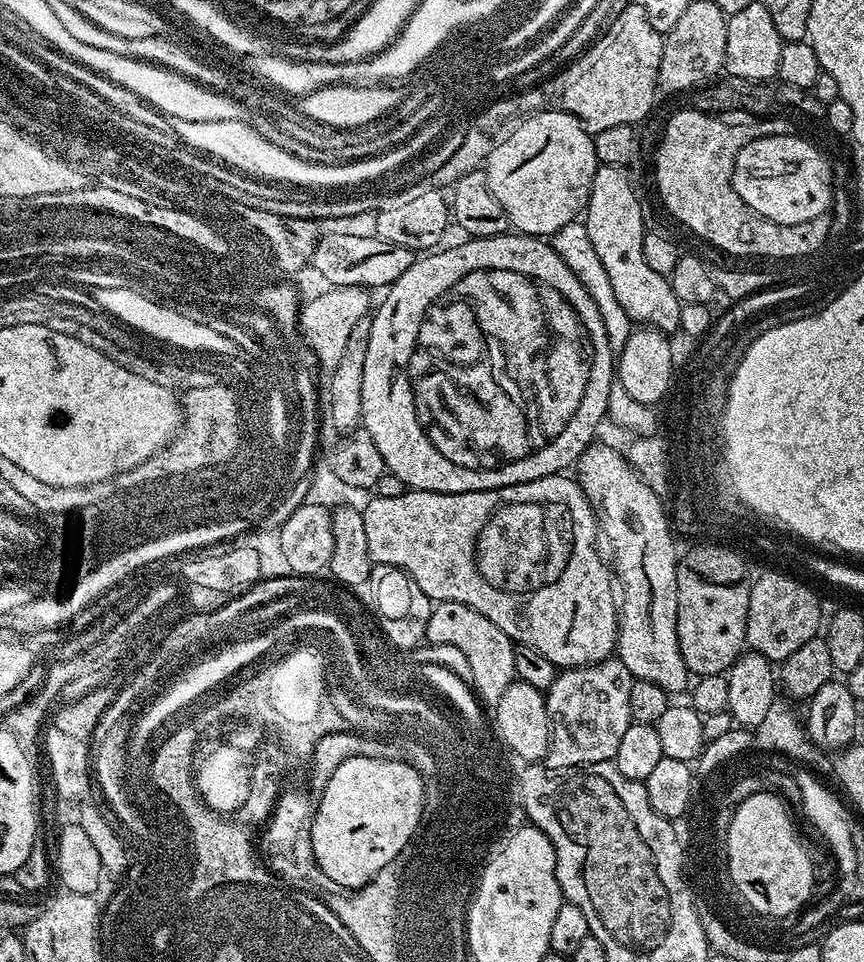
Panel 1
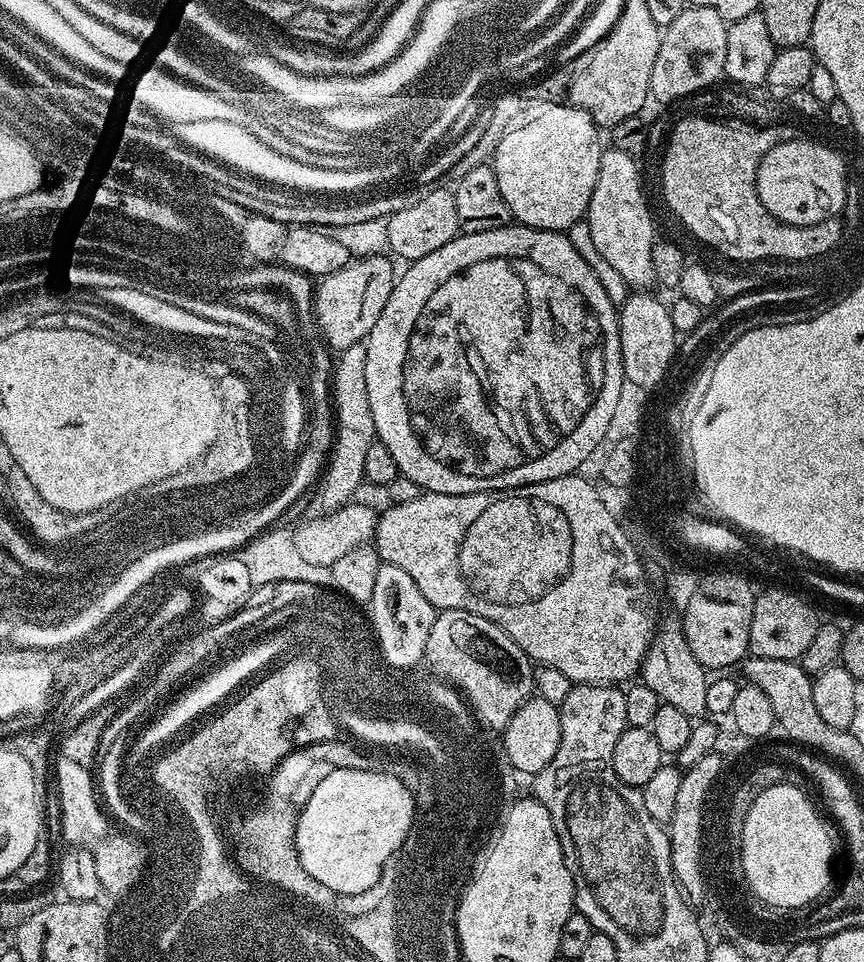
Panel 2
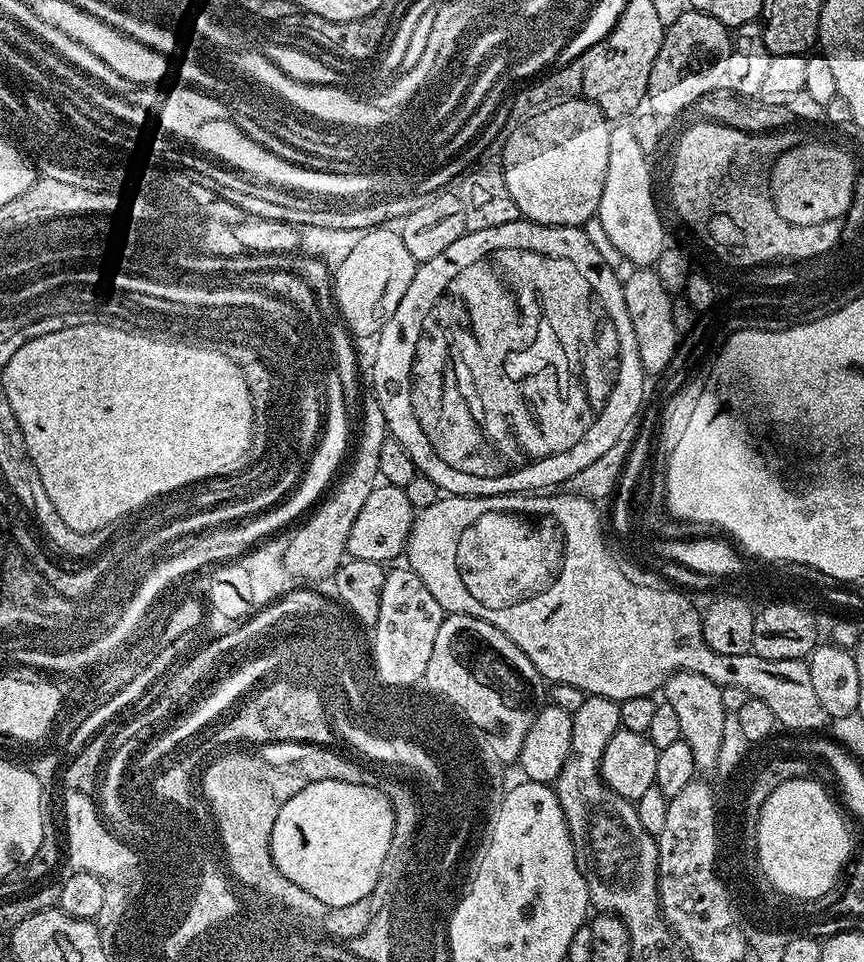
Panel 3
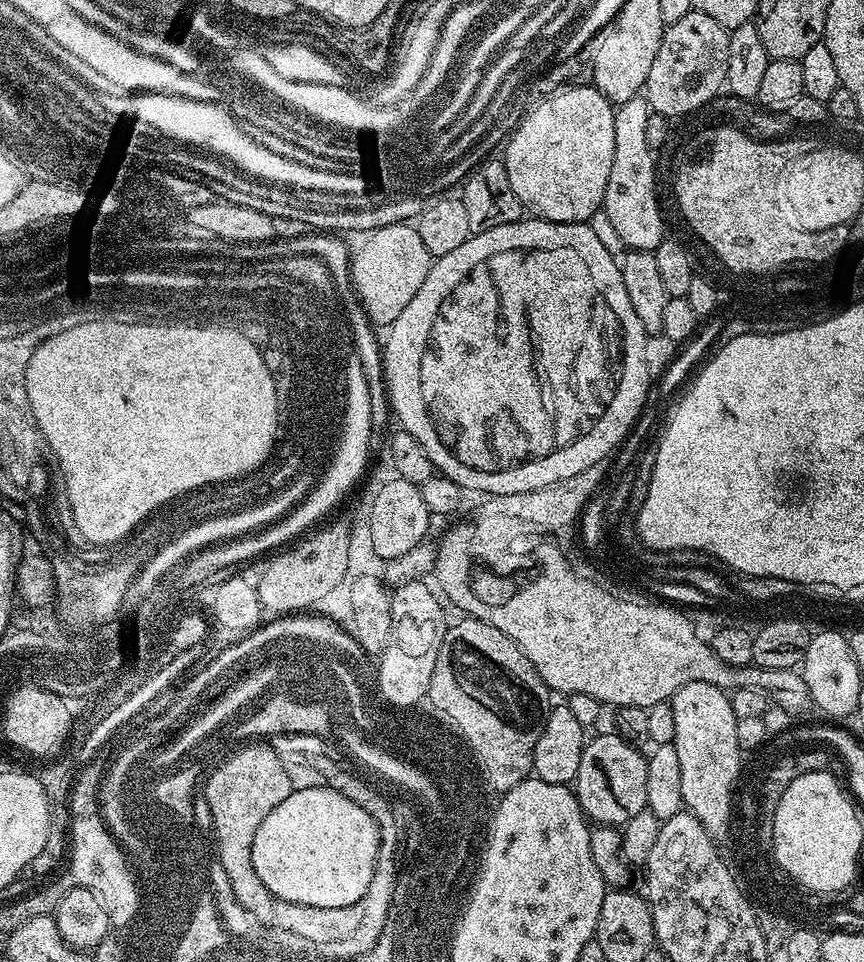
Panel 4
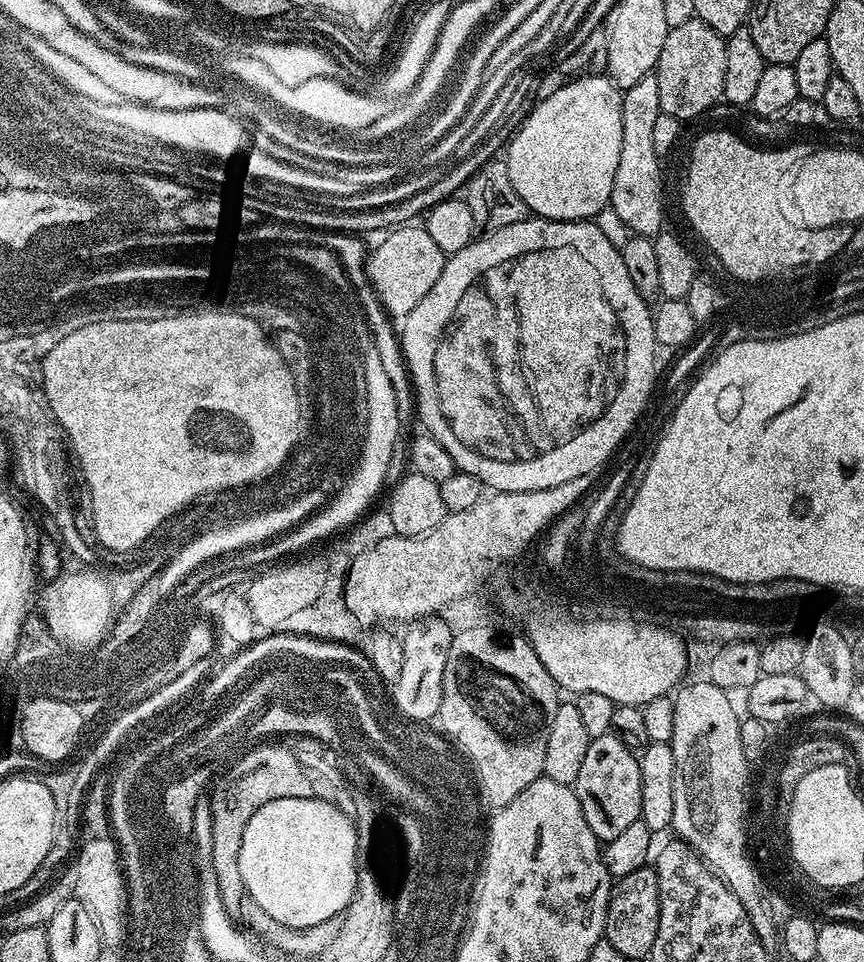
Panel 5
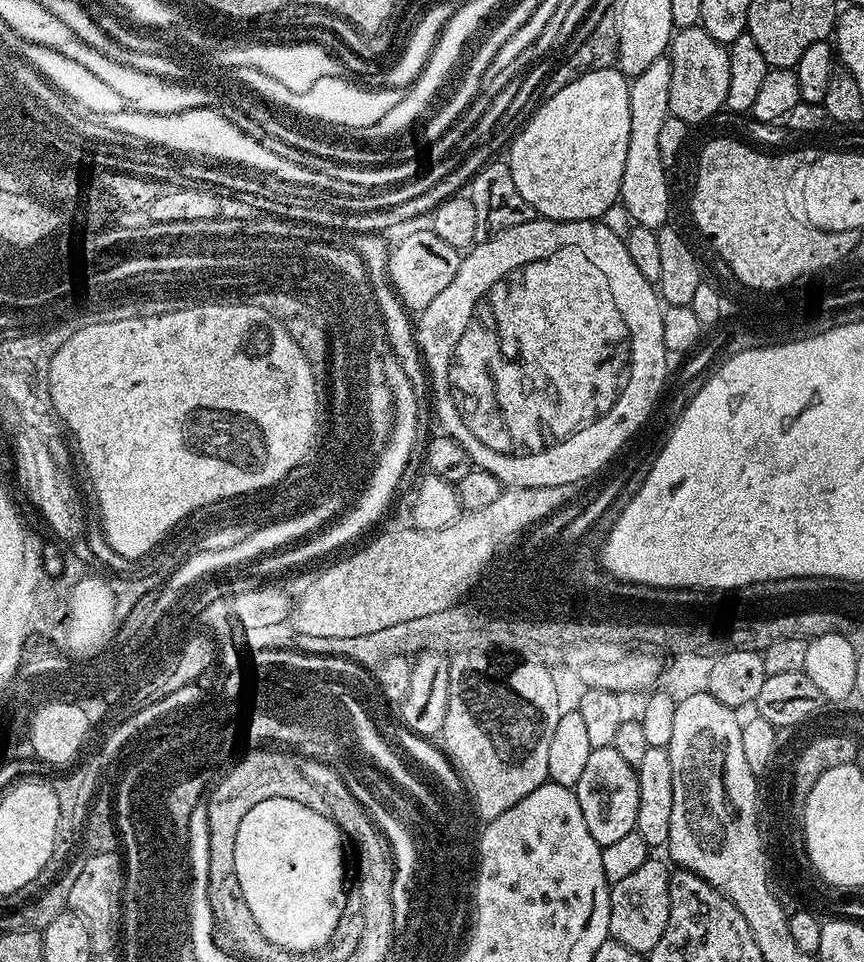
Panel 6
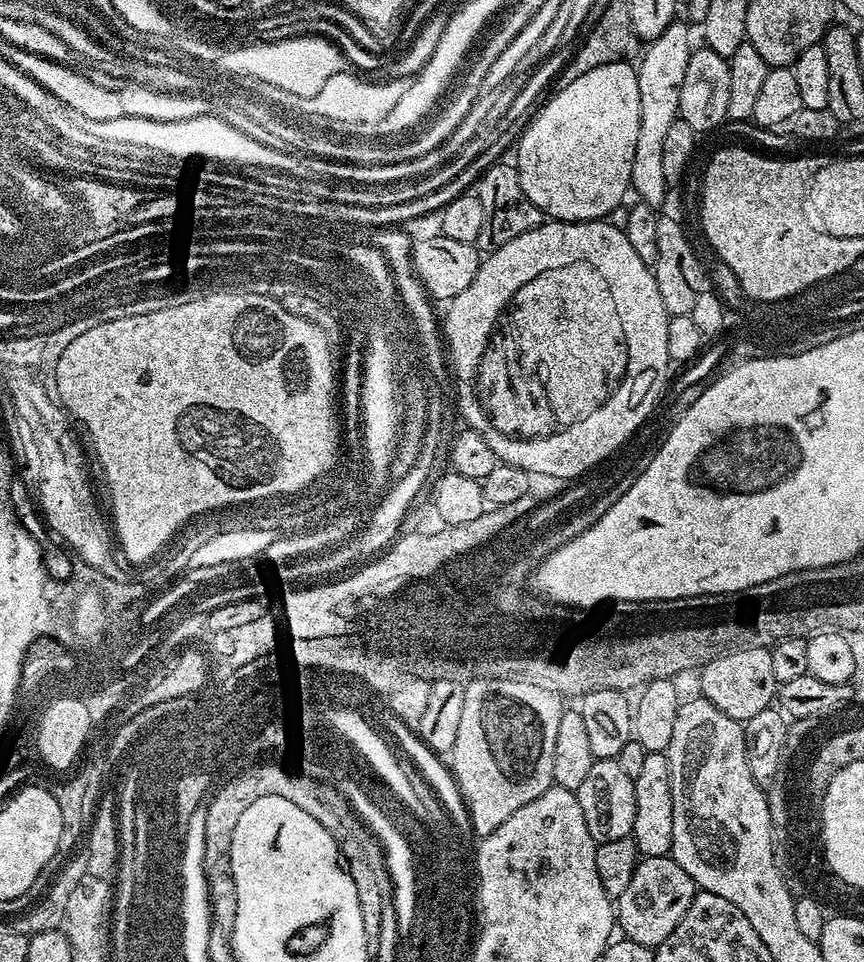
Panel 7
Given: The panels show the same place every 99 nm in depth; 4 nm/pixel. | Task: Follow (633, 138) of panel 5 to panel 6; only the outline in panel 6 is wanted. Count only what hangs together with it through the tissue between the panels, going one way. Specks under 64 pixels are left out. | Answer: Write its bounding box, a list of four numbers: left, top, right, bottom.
[619,59,670,230]

